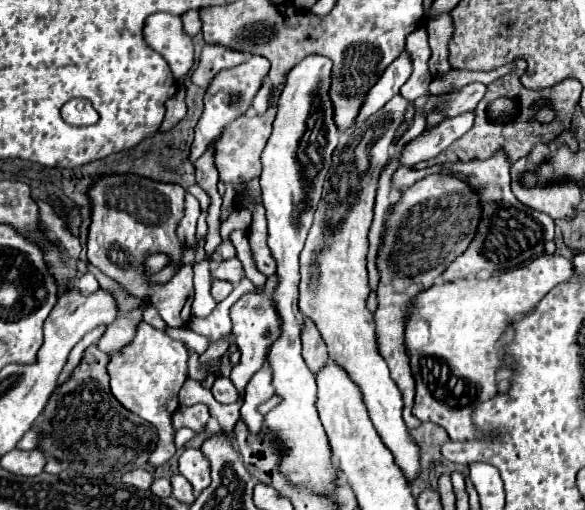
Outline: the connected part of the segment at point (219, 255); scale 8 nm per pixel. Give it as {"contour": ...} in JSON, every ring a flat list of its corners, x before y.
{"contour":[[222,240,218,244,218,248,212,252,212,256,208,256,210,262,222,262,226,258,232,258,234,256,234,244,230,240]]}

